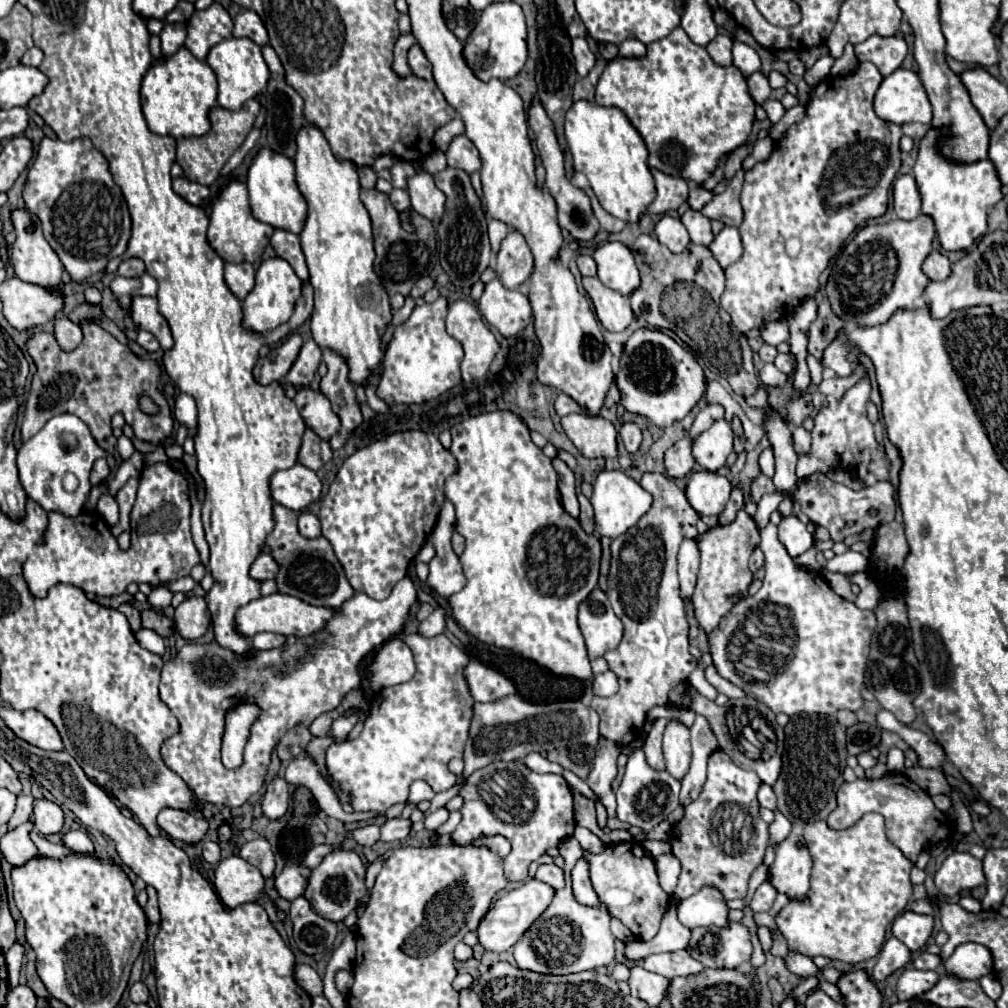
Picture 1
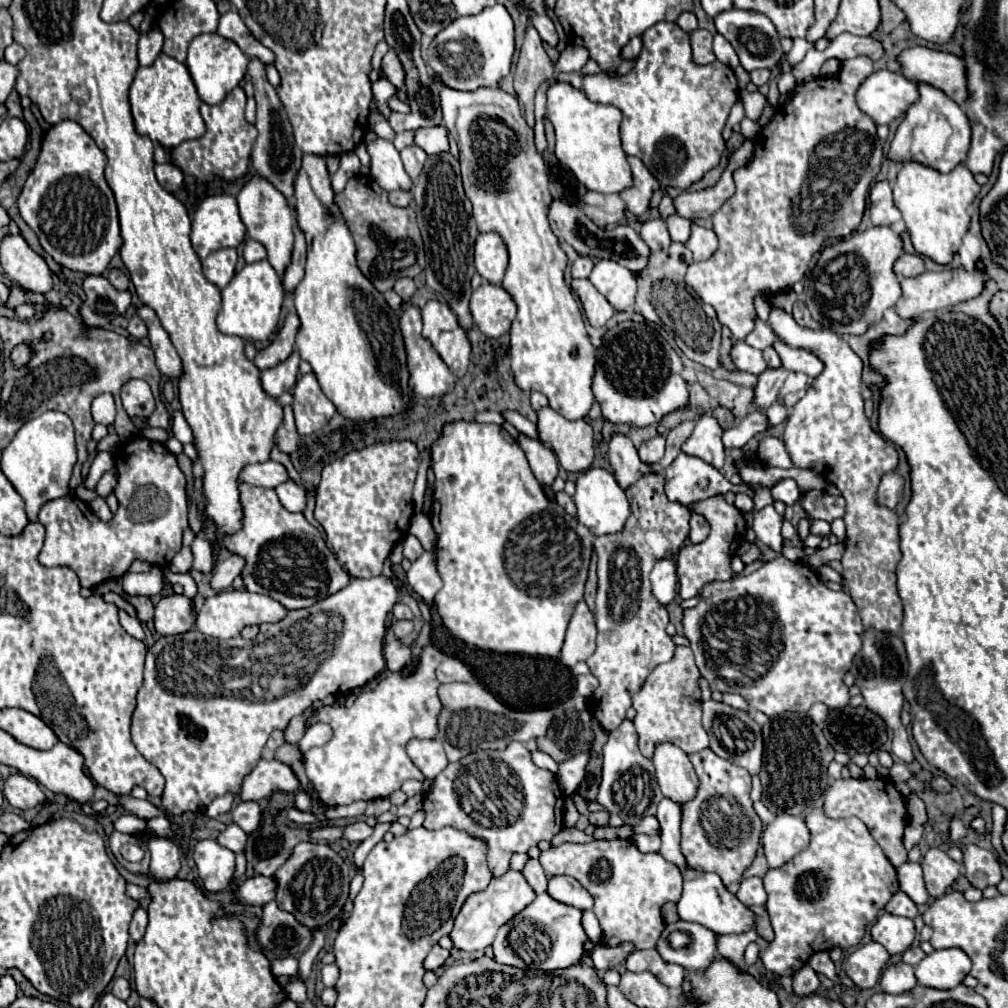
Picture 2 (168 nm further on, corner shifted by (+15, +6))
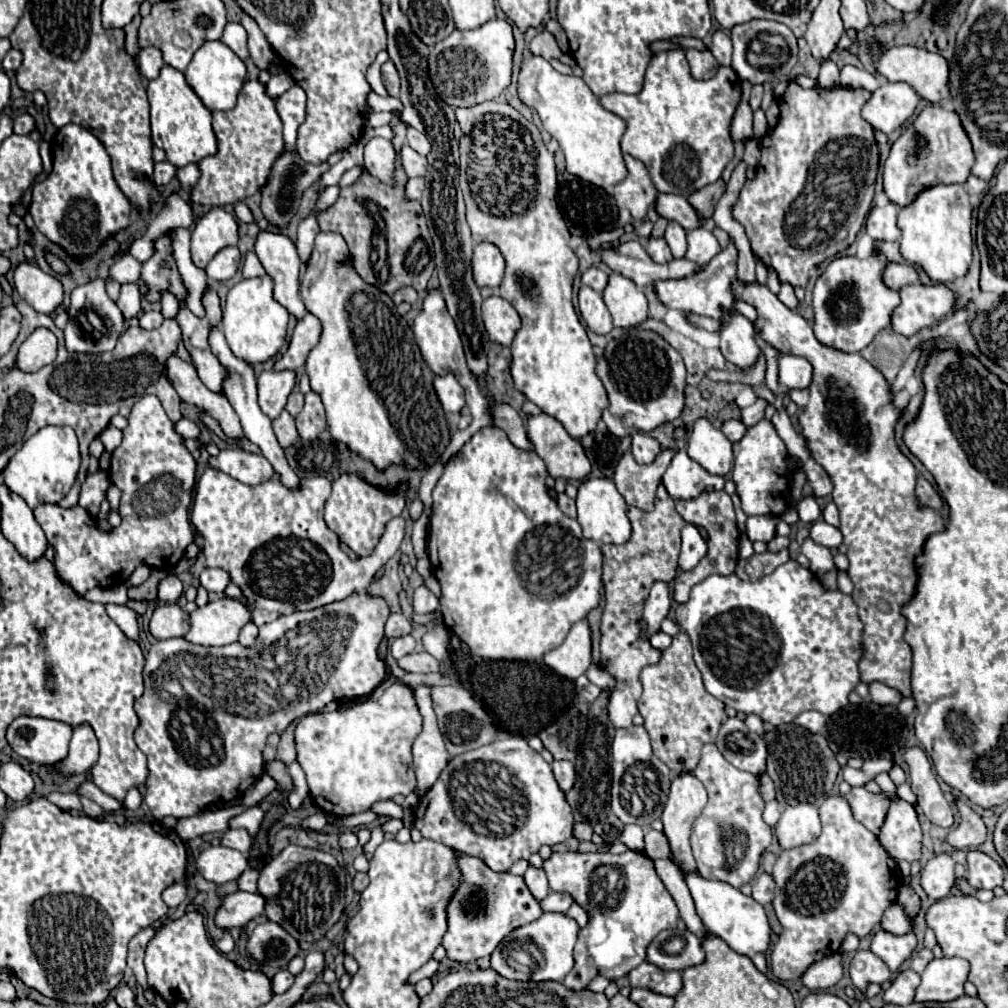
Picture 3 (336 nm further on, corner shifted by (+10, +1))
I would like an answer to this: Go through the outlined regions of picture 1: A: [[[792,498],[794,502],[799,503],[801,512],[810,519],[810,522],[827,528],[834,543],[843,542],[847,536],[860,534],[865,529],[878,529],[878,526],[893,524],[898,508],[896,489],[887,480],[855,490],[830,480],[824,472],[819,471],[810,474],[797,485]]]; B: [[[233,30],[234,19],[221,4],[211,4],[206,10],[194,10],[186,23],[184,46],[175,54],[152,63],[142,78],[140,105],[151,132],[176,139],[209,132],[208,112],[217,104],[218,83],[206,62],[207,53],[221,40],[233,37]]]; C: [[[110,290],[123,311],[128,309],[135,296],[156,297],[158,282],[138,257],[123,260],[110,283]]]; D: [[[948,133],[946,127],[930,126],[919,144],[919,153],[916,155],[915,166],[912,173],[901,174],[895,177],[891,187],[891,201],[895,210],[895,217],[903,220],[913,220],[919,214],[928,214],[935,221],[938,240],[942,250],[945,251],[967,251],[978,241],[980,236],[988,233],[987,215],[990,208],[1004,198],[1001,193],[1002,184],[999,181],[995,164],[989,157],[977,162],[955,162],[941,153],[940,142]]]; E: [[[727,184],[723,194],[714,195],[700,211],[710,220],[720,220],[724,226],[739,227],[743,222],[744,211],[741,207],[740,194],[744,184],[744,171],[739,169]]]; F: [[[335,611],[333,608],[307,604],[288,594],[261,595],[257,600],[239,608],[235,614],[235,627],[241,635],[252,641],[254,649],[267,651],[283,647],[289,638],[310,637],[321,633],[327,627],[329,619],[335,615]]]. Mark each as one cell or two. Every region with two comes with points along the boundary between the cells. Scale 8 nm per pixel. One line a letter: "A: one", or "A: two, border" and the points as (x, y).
A: one
B: two, border (184, 47), (197, 58), (205, 61)
C: two, border (145, 272), (143, 271), (135, 276), (116, 275)
D: two, border (912, 173), (911, 175), (917, 184), (920, 194), (920, 210), (922, 212)
E: one
F: two, border (288, 638), (282, 633), (261, 631), (251, 640)

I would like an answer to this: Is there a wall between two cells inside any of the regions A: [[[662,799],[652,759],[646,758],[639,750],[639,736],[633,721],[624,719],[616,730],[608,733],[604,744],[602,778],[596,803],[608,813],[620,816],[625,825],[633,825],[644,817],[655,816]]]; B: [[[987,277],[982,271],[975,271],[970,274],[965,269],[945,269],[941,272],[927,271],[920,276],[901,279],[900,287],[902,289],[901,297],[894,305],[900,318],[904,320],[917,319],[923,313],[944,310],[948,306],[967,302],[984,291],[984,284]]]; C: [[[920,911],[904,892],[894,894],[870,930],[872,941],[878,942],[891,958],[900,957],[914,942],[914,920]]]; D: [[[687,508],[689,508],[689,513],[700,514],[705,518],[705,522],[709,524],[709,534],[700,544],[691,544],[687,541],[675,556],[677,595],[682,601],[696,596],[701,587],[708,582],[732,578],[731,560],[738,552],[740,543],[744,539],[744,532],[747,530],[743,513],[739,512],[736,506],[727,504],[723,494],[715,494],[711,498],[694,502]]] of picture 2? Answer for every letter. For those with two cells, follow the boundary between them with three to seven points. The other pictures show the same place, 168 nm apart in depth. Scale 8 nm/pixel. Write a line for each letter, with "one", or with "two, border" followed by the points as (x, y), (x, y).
A: one
B: one
C: two, border (883, 911), (902, 915), (911, 920)
D: one

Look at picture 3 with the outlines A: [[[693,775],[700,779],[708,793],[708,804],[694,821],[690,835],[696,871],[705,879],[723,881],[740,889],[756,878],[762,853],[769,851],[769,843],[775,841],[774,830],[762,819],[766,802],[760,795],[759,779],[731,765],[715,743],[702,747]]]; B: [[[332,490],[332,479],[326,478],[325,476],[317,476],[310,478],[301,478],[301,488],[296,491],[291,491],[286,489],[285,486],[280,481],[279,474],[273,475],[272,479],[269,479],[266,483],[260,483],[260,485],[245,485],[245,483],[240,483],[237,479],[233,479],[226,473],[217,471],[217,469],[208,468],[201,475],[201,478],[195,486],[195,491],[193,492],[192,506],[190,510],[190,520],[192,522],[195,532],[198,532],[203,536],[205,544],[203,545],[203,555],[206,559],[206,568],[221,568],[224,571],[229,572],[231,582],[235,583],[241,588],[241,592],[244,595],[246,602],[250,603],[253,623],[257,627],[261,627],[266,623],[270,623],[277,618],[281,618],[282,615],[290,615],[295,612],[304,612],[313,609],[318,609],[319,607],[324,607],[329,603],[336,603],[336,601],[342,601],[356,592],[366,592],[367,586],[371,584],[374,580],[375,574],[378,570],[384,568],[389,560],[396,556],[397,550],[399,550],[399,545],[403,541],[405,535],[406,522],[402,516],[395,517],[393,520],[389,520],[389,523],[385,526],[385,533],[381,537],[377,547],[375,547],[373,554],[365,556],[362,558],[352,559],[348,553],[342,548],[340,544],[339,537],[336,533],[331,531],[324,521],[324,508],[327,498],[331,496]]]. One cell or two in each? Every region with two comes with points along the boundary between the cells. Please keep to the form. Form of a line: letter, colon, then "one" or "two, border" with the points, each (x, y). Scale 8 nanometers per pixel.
A: one
B: one

